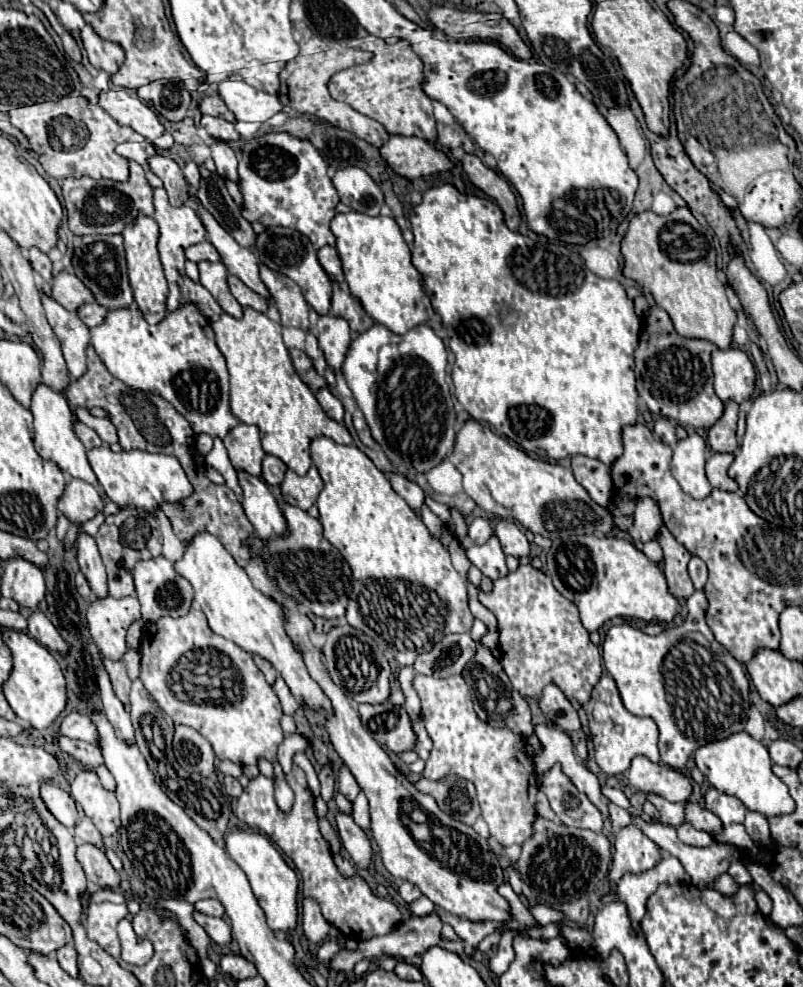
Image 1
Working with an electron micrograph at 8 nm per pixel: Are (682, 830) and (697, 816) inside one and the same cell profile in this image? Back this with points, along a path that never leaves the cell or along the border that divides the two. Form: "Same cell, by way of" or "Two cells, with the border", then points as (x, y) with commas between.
Two cells, with the border (685, 822), (690, 823), (691, 825), (693, 825), (695, 829), (698, 829), (699, 831), (709, 833), (709, 835), (713, 836), (714, 838)

